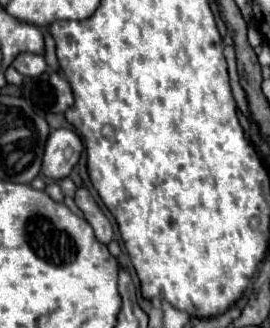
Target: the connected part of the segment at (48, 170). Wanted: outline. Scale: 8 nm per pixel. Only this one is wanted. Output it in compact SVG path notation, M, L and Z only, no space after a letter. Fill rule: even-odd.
M59 128L49 134L49 142L45 146L43 156L43 174L53 180L67 178L73 166L79 162L83 150L81 138L67 128Z

